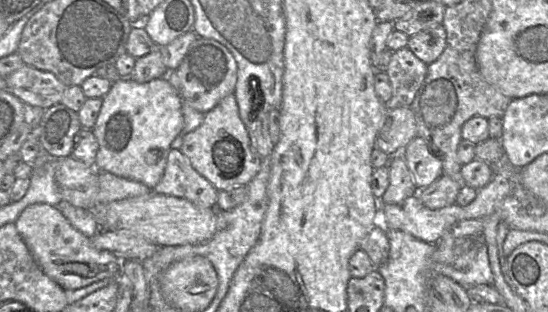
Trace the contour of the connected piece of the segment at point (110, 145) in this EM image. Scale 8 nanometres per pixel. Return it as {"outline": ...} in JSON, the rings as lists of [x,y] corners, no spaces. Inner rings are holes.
{"outline":[[[166,76],[139,83],[130,77],[112,83],[92,131],[98,141],[94,167],[98,171],[132,179],[150,190],[160,182],[171,142],[183,128],[182,99]],[[157,150],[157,161],[149,164],[147,153]]]}

